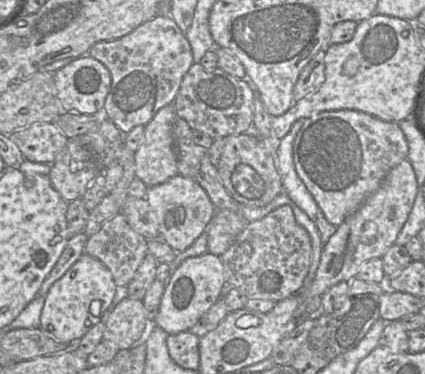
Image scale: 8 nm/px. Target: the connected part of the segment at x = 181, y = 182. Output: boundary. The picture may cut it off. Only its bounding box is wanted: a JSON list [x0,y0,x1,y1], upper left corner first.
[145,174,216,253]

